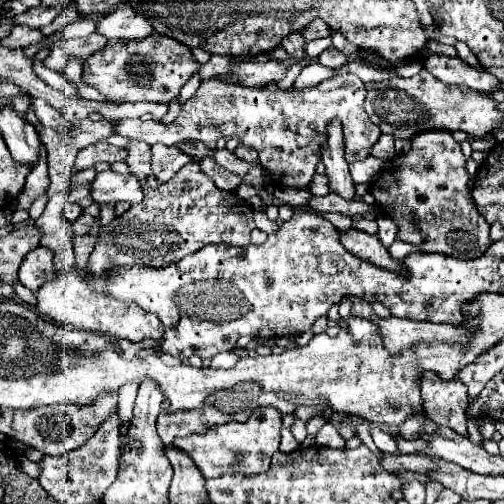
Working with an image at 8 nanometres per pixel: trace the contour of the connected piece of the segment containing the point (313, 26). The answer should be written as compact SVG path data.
M312 20L304 30L306 42L308 40L318 40L318 38L324 38L324 36L330 36L330 26L324 20Z

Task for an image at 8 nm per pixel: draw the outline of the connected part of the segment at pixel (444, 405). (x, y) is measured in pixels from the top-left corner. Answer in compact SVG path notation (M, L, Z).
M424 372L420 378L420 390L424 400L424 410L436 424L448 426L458 434L466 436L466 408L468 408L468 388L460 380L452 378L444 382L434 372Z

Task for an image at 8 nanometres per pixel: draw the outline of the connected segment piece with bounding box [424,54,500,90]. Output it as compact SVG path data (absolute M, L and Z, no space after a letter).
M430 54L424 58L424 68L430 70L442 82L452 82L468 86L474 90L498 90L498 80L488 72L478 72L460 58L450 58L442 54Z

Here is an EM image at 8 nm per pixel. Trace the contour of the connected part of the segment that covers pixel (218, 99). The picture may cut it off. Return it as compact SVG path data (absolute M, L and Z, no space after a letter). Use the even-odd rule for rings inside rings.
M340 72L330 80L324 80L312 88L286 88L282 90L278 82L270 82L258 88L242 88L242 86L230 86L222 84L220 80L208 80L202 82L196 94L184 102L184 108L170 126L158 122L158 120L118 120L114 124L114 134L130 138L130 140L142 140L146 144L176 144L176 142L204 142L206 146L212 146L220 136L238 136L242 144L250 144L258 152L258 164L266 170L272 182L276 182L280 188L296 188L296 190L310 190L310 182L316 174L316 164L322 160L322 150L328 140L328 124L338 118L342 122L344 130L344 158L348 164L356 160L364 160L370 156L370 150L378 136L382 134L376 124L372 124L370 116L364 110L364 98L366 88L360 82L358 76L350 72Z

